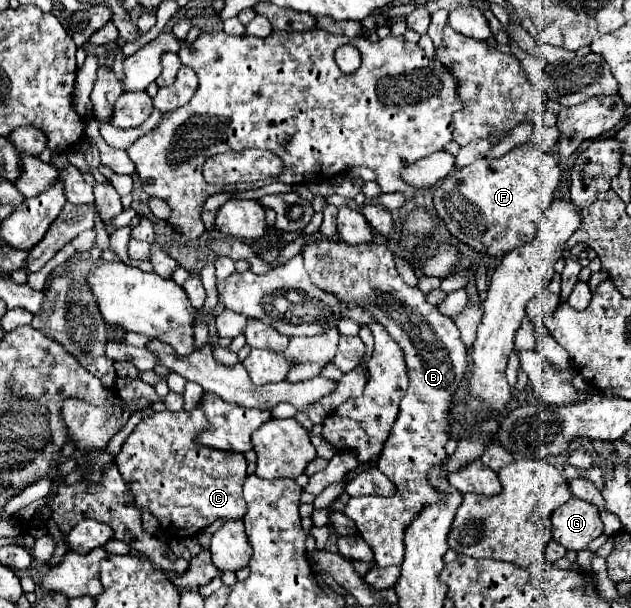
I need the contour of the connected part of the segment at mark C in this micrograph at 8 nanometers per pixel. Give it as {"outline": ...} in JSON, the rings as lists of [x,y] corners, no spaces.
{"outline":[[[198,407],[176,413],[166,409],[142,419],[116,455],[118,471],[134,493],[134,505],[152,513],[168,537],[194,537],[216,519],[228,521],[246,513],[242,497],[246,459],[242,453],[226,453],[202,445],[198,437],[208,427]]]}

